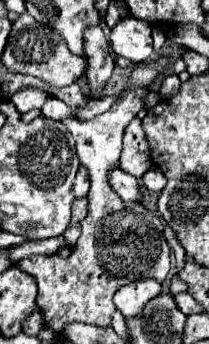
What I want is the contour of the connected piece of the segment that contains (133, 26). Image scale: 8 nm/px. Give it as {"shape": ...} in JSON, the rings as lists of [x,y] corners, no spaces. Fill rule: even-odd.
{"shape":[[[133,16],[123,18],[109,36],[111,48],[117,56],[129,58],[131,62],[143,62],[153,54],[151,26]]]}

